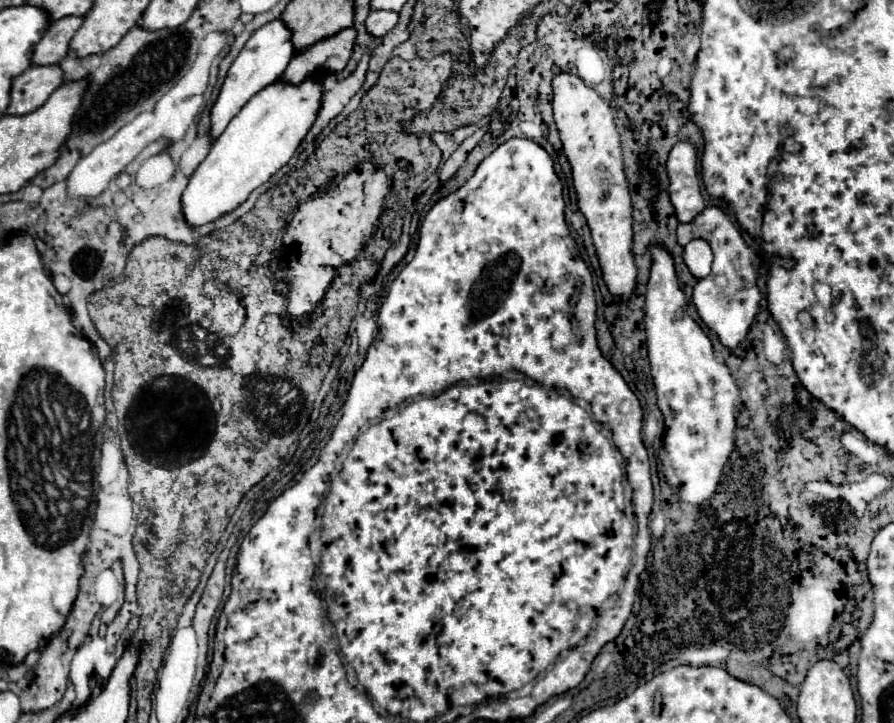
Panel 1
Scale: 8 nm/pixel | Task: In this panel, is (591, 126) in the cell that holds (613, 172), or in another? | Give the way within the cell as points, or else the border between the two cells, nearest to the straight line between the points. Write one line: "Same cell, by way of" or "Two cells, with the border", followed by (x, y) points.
Same cell, by way of (609, 161), (602, 149)

